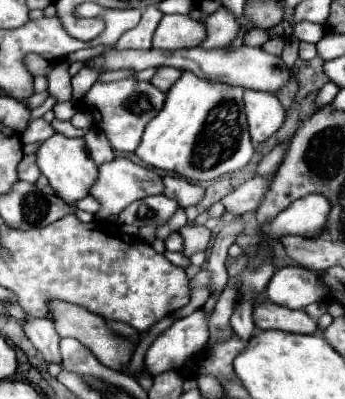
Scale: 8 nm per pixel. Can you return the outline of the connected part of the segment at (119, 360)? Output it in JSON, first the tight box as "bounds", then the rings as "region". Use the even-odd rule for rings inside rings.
{"bounds":[49,301,133,371],"region":[[[51,301],[49,315],[53,317],[55,329],[61,337],[73,337],[73,339],[81,341],[103,365],[119,371],[123,365],[129,363],[133,349],[129,349],[129,343],[123,337],[117,337],[111,329],[107,329],[103,317],[87,311],[81,305],[73,305],[73,303],[65,303],[65,301]]]}

